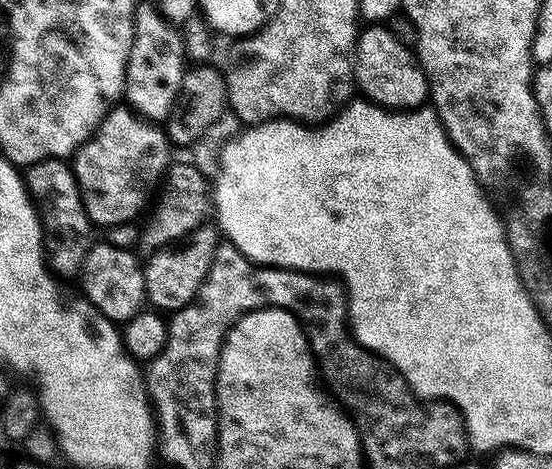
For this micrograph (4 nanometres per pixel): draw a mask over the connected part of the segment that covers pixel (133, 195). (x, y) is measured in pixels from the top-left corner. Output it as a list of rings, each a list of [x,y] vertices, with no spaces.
[[[129,106],[111,107],[94,136],[72,156],[74,176],[91,224],[99,223],[102,229],[109,229],[137,220],[137,215],[151,206],[159,190],[172,162],[170,151],[172,144],[161,126],[143,119]]]

